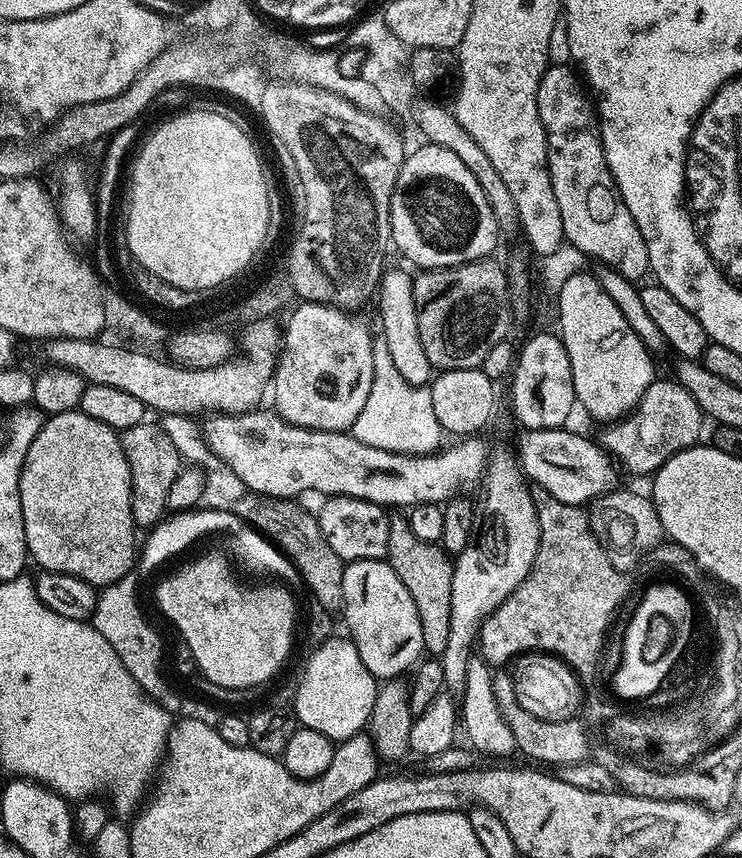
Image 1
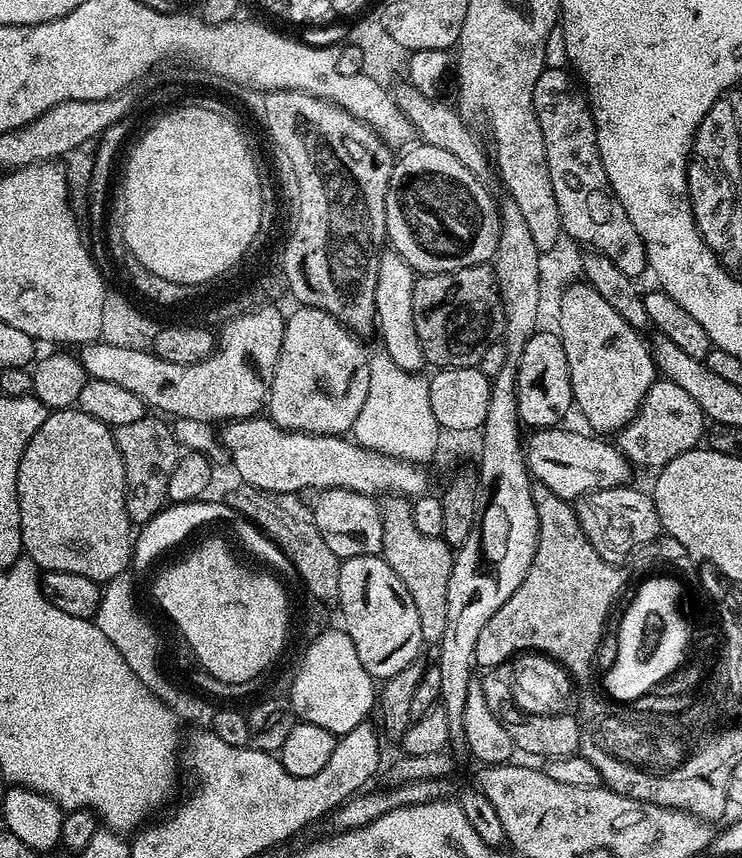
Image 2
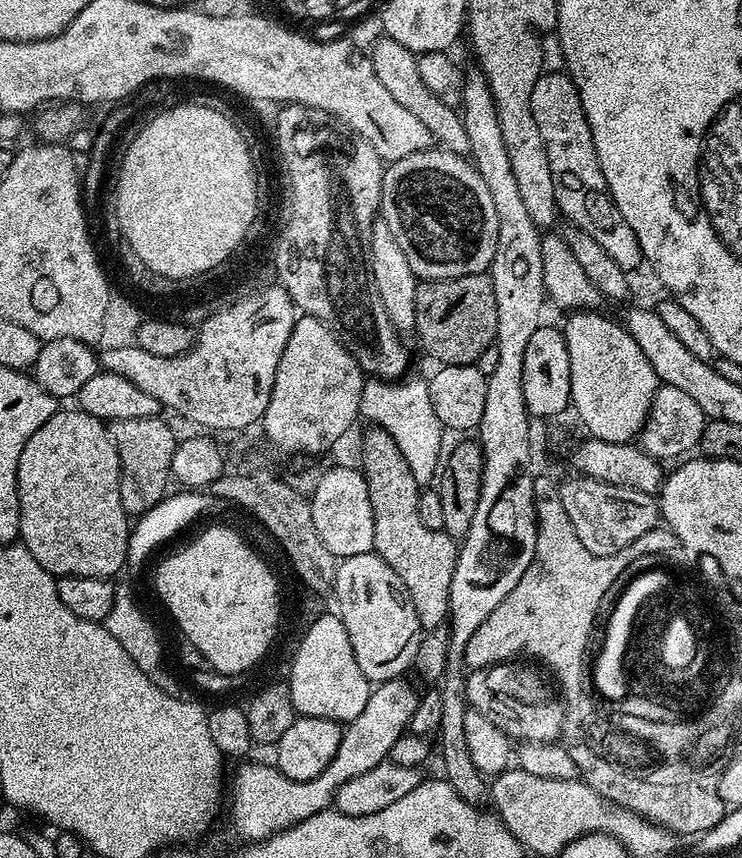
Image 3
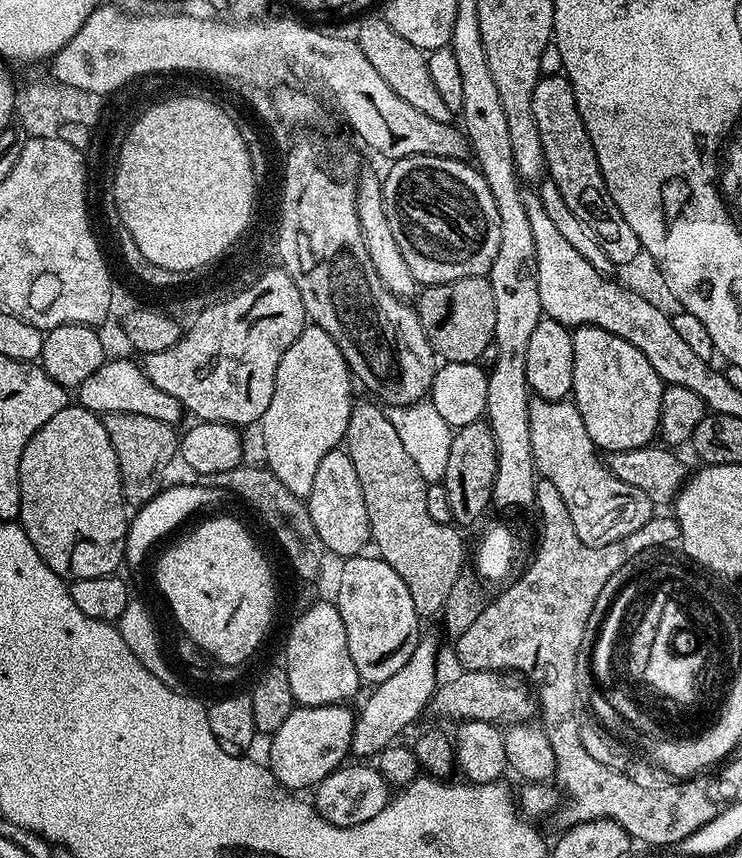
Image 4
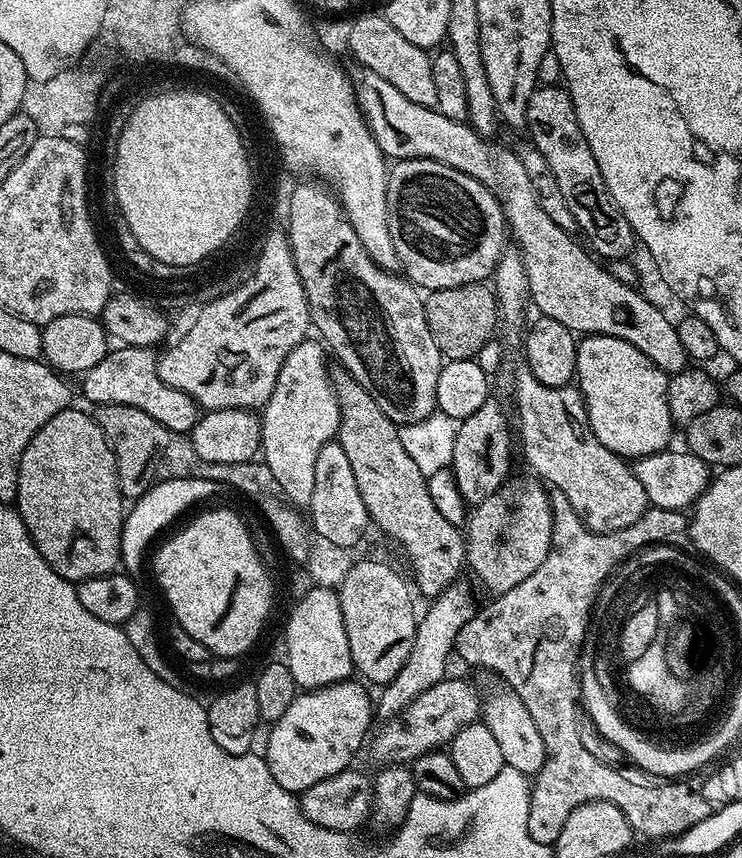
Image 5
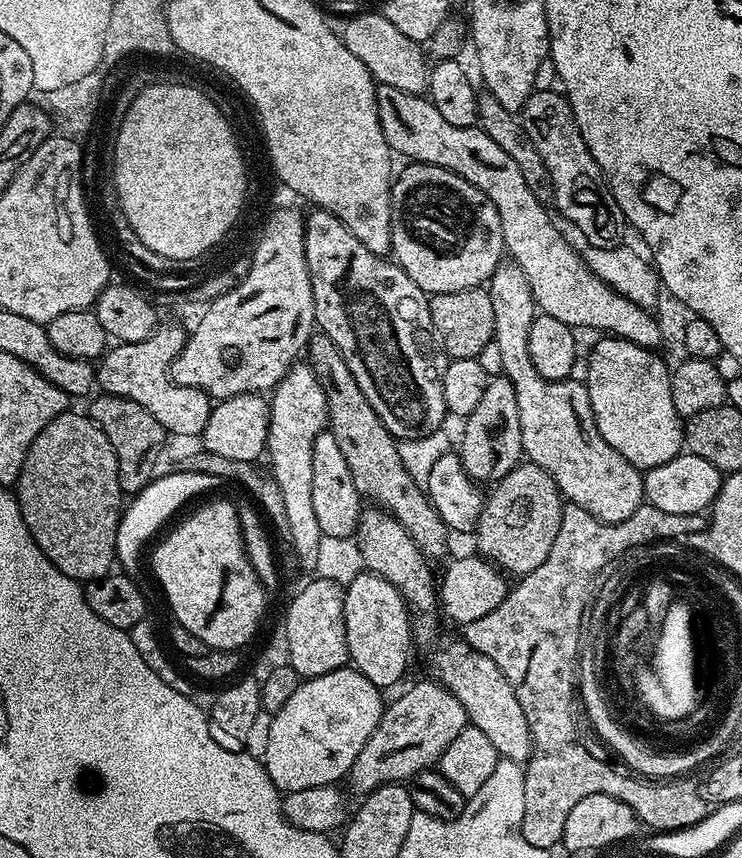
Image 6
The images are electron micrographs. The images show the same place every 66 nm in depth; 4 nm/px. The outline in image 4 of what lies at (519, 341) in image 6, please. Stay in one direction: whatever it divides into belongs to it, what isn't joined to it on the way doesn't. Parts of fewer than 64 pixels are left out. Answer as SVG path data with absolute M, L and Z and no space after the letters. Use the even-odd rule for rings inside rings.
M529 399L528 417L530 418L530 446L534 454L536 471L543 479L554 482L558 494L562 494L562 502L566 502L570 510L570 522L574 522L574 530L578 530L578 538L582 538L586 546L601 548L610 542L618 542L634 534L634 530L642 530L646 522L654 519L652 500L646 498L642 490L637 490L635 486L622 482L622 478L614 478L614 474L602 459L596 443L592 441L590 434L586 434L586 422L582 422L582 414L578 414L575 403L571 399Z

